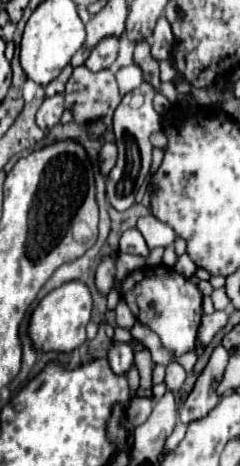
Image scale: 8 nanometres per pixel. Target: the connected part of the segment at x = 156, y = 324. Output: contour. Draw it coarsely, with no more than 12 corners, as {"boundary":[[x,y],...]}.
{"boundary":[[160,264],[120,292],[168,352],[196,348],[202,292]]}

